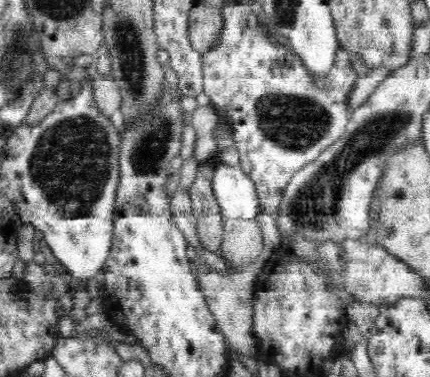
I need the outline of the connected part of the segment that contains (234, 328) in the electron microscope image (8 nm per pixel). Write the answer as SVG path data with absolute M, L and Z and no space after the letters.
M261 212L255 218L261 226L263 236L263 249L259 257L256 257L250 266L244 267L243 269L233 270L226 266L225 274L214 267L210 267L209 272L200 273L199 289L202 291L204 302L209 312L213 315L217 327L219 327L225 337L228 348L246 356L253 355L257 357L257 347L255 346L255 338L252 331L252 306L254 303L254 293L256 291L256 281L261 274L262 268L266 267L271 253L274 253L279 245L283 243L283 240L281 239L276 217Z

